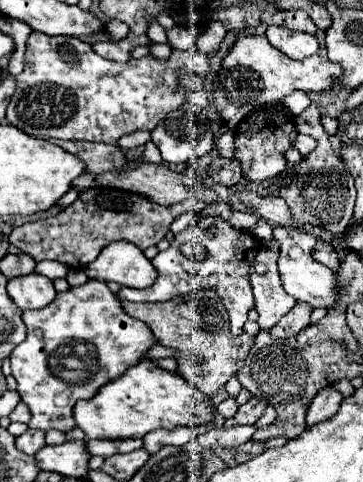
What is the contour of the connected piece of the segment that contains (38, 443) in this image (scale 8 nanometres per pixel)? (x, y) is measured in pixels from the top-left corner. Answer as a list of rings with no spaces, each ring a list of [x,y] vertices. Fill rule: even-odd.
[[[28,429],[24,435],[20,435],[16,439],[16,447],[20,451],[24,451],[26,455],[36,455],[44,445],[46,445],[44,431],[38,431],[38,429]]]

